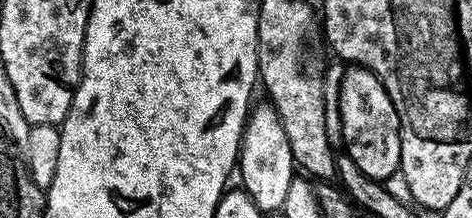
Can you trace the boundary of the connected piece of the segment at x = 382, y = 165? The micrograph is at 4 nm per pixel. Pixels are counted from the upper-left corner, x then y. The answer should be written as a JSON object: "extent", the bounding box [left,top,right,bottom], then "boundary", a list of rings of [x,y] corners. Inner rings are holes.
{"extent":[338,67,400,182],"boundary":[[[361,67],[347,70],[338,85],[338,117],[342,120],[344,152],[371,181],[389,182],[389,177],[399,172],[400,163],[400,123],[396,107],[374,73]]]}

